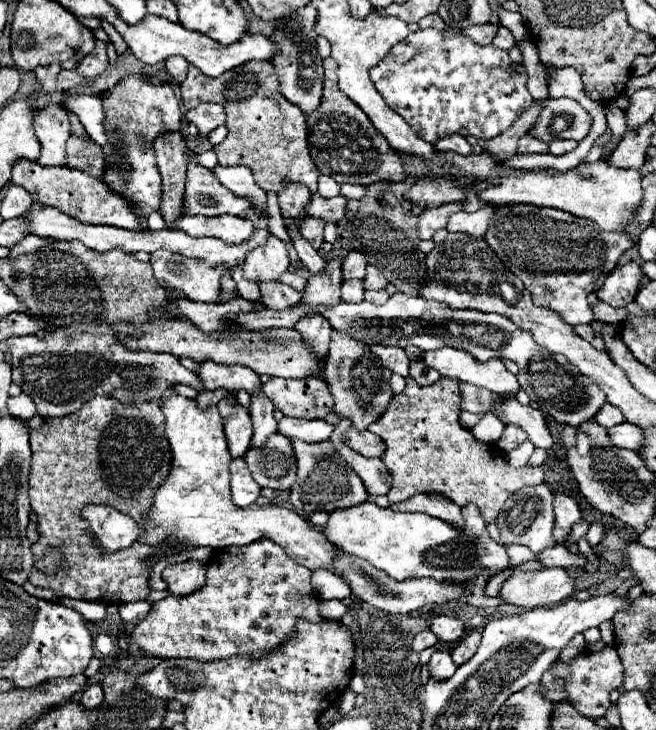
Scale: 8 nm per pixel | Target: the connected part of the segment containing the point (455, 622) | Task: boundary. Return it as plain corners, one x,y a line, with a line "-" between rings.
439,615
433,619
431,627
429,627
441,641
457,641
463,635
463,623
457,617
447,617
447,615

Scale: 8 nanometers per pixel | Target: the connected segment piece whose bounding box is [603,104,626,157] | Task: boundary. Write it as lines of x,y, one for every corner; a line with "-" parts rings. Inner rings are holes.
613,104
606,106
605,111
607,126
612,130
612,136
607,144
605,153
603,153
603,157
607,157
609,153
612,153
626,132
626,119
624,111
617,108

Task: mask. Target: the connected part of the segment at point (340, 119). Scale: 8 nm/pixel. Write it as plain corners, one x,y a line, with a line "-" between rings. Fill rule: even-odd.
329,57
323,61
325,85
323,85
323,103
321,107
307,117
307,141
309,153
317,169
337,183
357,183
369,185
375,181
401,181
407,171
397,155
391,149
387,139
379,135
369,117
339,91
337,85
337,63

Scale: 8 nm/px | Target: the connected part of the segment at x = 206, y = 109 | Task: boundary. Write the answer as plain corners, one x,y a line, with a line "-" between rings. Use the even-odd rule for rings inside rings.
201,103
199,107
187,111
185,117
197,127
199,135
209,135
213,129
225,123
225,111
215,103

